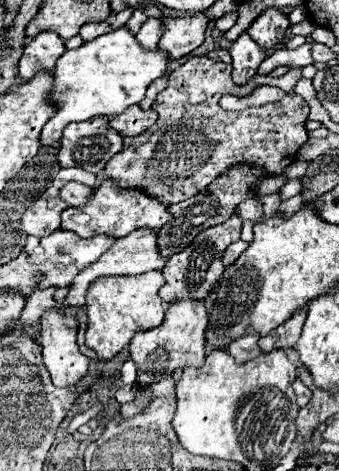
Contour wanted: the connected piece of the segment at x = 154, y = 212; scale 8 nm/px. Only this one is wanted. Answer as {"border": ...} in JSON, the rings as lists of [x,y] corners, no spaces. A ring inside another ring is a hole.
{"border":[[[105,180],[93,194],[93,200],[85,204],[85,208],[67,208],[61,216],[61,228],[75,232],[79,238],[93,238],[97,234],[105,234],[109,238],[123,238],[137,228],[149,228],[153,232],[161,230],[165,222],[171,220],[167,206],[151,196],[145,196],[137,190],[117,190],[111,180]]]}

